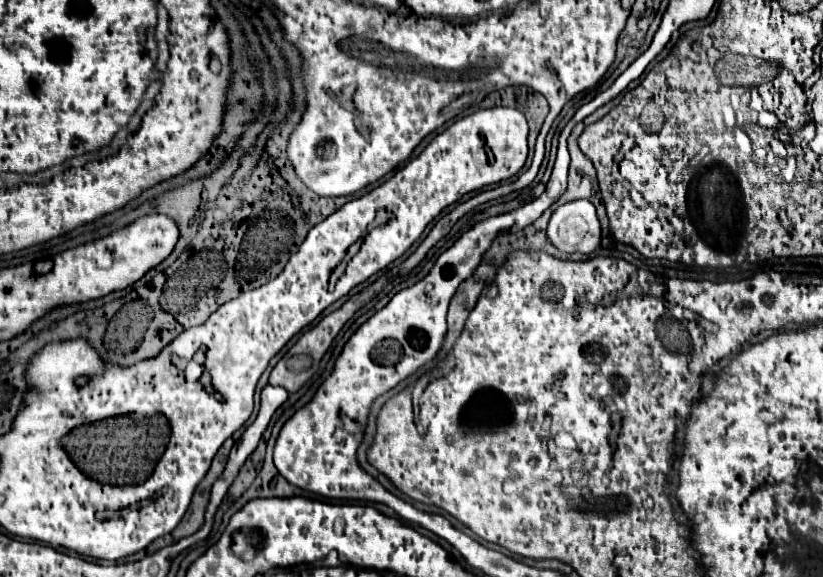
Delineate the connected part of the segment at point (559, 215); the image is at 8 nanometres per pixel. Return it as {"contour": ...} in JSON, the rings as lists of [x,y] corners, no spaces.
{"contour":[[[577,199],[557,207],[549,219],[547,237],[565,253],[595,251],[601,241],[601,225],[595,205],[587,199]]]}

